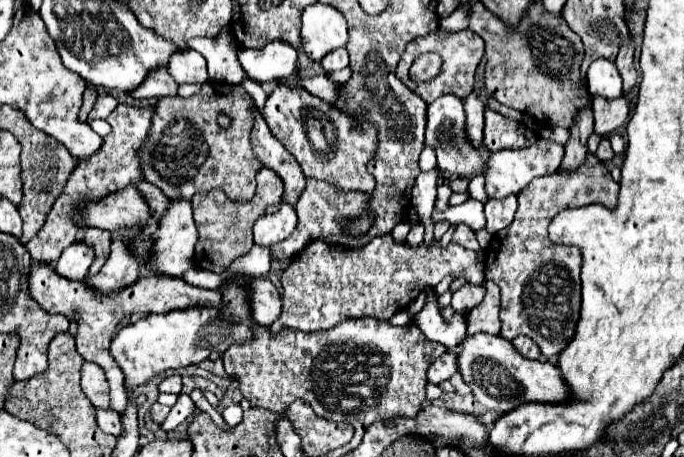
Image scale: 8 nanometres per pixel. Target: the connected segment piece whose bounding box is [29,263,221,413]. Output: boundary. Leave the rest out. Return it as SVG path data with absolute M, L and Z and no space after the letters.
M33 263L33 269L29 269L29 285L31 285L29 295L33 297L33 301L41 305L41 309L45 309L47 313L65 315L67 319L73 319L77 323L77 351L85 361L93 361L105 371L111 389L111 409L117 413L121 413L127 407L127 393L123 385L125 377L109 353L109 345L117 333L117 325L131 313L167 313L171 309L187 309L195 305L211 305L211 307L221 305L221 295L217 289L199 289L187 285L177 277L165 279L163 275L155 275L147 271L143 271L139 279L133 285L129 285L129 289L123 289L119 295L111 293L111 297L109 293L97 295L85 283L69 281L57 275L57 271L53 267L47 267L45 263L43 265Z

